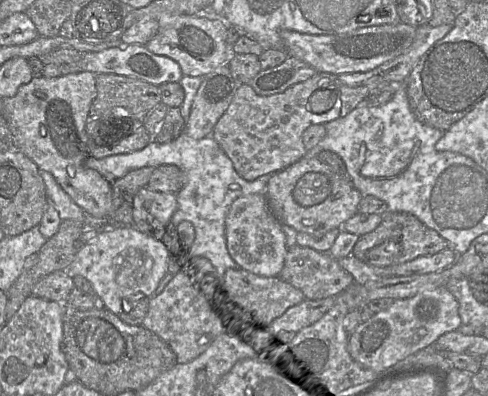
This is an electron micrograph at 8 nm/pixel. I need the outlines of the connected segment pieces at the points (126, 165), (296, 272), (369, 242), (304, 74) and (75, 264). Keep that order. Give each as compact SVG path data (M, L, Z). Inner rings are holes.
M183 133L179 138L168 143L153 140L145 148L104 158L88 156L85 165L99 172L111 184L124 177L129 172L143 167L158 167L160 165L176 165L187 177L184 187L176 194L179 203L178 223L193 222L198 225L199 238L193 249L195 255L207 257L218 269L221 276L221 304L223 300L224 280L228 271L239 266L231 256L226 236L226 217L232 203L239 197L265 193L269 179L273 174L260 176L256 180L244 179L234 168L233 162L212 137L193 139Z
M298 245L289 248L279 277L300 289L309 300L336 296L354 283L353 276L344 270L330 253Z
M387 212L379 226L359 237L352 254L361 261L377 267L386 267L411 261L420 256L431 256L448 248L448 242L435 230L407 212Z
M288 56L279 66L261 70L249 83L261 96L270 96L284 92L289 87L304 82L317 74L307 63Z
M133 226L116 227L113 230L103 231L93 241L83 244L71 265L66 271L72 277L83 276L89 280L102 298L106 309L116 315L128 311L129 302L134 303L141 298L152 297L161 280L169 272L169 262L173 251L166 240L159 240L147 236Z

